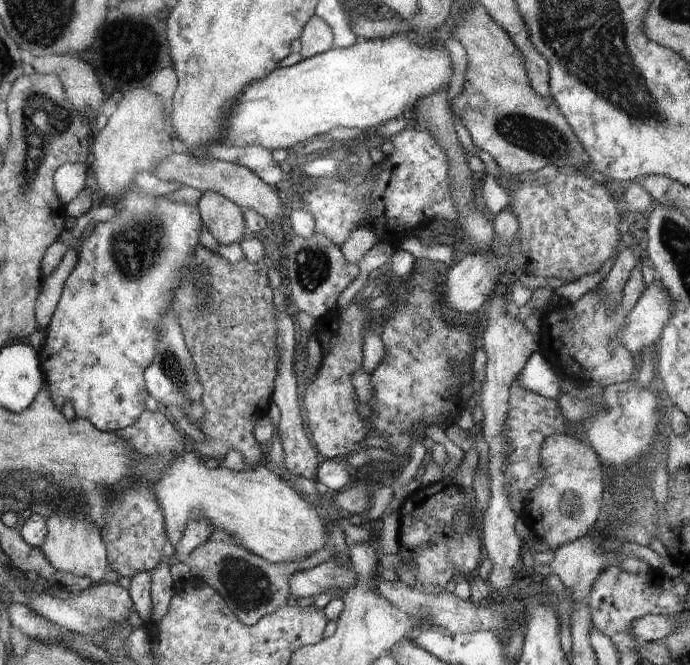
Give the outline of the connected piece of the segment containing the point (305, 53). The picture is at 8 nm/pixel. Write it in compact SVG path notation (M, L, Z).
M314 15L308 20L299 39L302 44L300 54L303 59L318 56L335 48L332 27L320 16Z

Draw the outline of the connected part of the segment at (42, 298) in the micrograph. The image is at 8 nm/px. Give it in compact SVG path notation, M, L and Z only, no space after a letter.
M68 249L63 255L58 268L43 279L42 288L38 292L34 308L38 330L46 330L48 324L50 324L52 314L54 314L58 302L60 302L65 282L76 265L77 258L77 249Z

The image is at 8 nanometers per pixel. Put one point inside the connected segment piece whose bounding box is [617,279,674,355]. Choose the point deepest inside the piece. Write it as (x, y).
(647, 319)

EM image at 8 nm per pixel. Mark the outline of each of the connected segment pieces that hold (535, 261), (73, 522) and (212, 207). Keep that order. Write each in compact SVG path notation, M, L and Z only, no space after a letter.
M546 166L546 168L538 170L538 172L524 172L524 174L520 174L516 178L513 176L509 177L513 181L513 185L507 190L510 202L505 207L505 210L516 216L518 226L520 226L520 249L518 252L520 252L520 256L524 261L524 274L528 274L528 276L542 276L542 278L550 278L552 276L552 278L562 278L562 280L570 282L570 280L579 279L583 274L598 272L606 260L612 258L612 256L616 256L616 252L619 252L618 249L616 250L619 246L618 242L620 242L620 228L618 227L620 226L623 214L618 210L616 196L598 177L588 178L580 170L570 172L570 170L562 170L558 166Z
M76 510L74 514L70 512L54 512L50 514L47 522L47 534L41 546L42 554L52 565L54 570L65 572L84 578L88 576L95 582L103 582L104 572L107 566L107 552L104 542L102 542L102 530L98 530L96 524L92 524L92 520L88 520L88 516L80 510Z
M205 191L197 206L203 226L210 231L210 234L214 236L219 246L230 246L230 244L240 242L244 238L245 222L243 210L237 204L230 202L228 198L224 198L217 192Z

